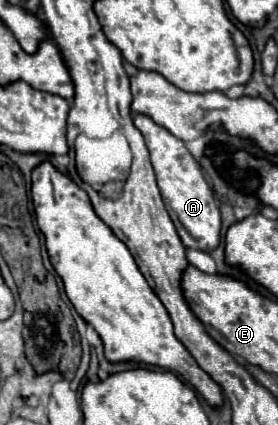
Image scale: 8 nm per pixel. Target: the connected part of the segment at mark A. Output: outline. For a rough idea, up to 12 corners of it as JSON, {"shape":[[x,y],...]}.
{"shape":[[133,115],[165,207],[187,249],[219,245],[221,217],[185,143],[149,115]]}

